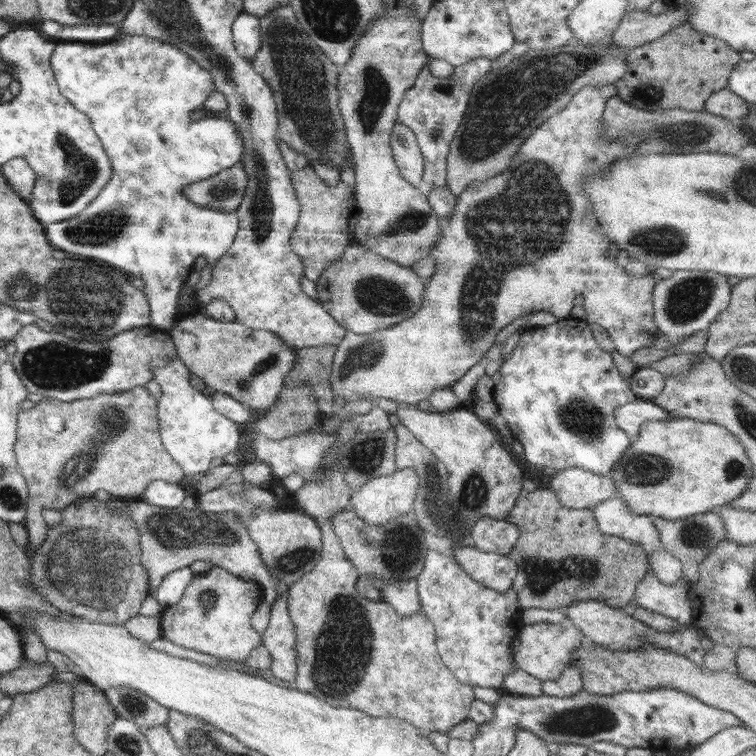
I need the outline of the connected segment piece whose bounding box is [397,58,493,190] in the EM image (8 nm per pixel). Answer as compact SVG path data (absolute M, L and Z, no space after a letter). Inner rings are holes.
M474 58L467 64L454 69L452 76L448 78L434 78L430 74L428 66L420 71L414 85L404 94L398 105L398 122L412 129L417 144L423 155L422 181L424 189L447 188L447 157L450 142L454 140L454 133L464 120L464 114L468 110L470 94L476 82L488 74L493 62L486 58Z

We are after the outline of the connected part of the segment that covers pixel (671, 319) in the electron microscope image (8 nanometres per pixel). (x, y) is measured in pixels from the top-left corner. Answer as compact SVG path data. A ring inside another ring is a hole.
M677 270L668 279L662 279L655 284L653 290L654 324L657 330L665 336L665 340L678 344L698 330L706 330L710 323L730 305L733 287L728 283L728 276L714 271Z

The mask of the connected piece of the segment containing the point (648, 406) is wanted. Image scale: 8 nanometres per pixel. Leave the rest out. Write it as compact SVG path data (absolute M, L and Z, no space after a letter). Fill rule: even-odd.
M638 399L628 404L618 406L614 410L614 418L620 427L632 440L638 438L642 424L648 421L665 421L672 418L665 408L660 408L651 400Z

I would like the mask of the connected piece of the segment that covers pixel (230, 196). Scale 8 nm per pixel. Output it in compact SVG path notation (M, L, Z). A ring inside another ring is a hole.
M242 163L217 172L206 180L184 186L184 195L204 207L233 214L240 206L248 184L248 175Z

